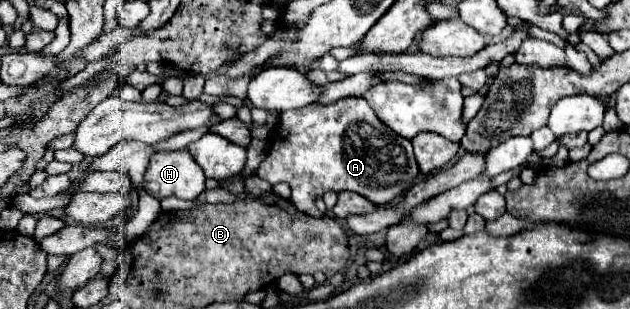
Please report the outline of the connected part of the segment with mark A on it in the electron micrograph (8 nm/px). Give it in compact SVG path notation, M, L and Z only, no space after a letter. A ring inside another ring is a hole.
M349 96L335 104L309 104L283 112L269 152L257 168L257 176L271 186L287 182L293 190L293 204L309 216L319 216L315 208L317 194L351 190L375 206L383 206L415 184L419 168L411 142L395 136L393 130L375 116L367 100ZM383 164L391 164L393 170L385 172Z

